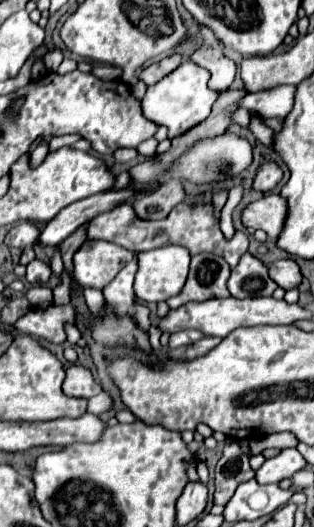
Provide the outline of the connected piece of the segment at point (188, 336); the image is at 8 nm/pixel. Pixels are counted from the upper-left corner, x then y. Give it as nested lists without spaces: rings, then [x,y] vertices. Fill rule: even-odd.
[[[182,330],[182,332],[176,332],[176,334],[170,334],[170,350],[172,348],[178,348],[178,346],[186,346],[186,344],[192,344],[196,340],[200,340],[204,334],[200,330]]]

